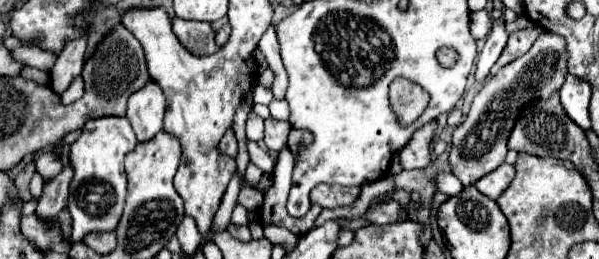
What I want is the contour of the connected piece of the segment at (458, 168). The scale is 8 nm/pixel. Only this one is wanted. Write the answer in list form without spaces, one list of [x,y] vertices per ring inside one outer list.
[[[543,31],[537,37],[537,43],[519,59],[515,59],[513,63],[509,63],[507,67],[503,67],[495,77],[489,77],[485,87],[477,93],[473,107],[469,111],[469,115],[465,117],[465,121],[455,129],[453,133],[453,147],[451,147],[451,155],[449,155],[449,163],[451,163],[451,171],[455,173],[455,177],[461,183],[475,183],[477,179],[481,179],[483,175],[491,173],[493,169],[497,169],[507,155],[507,139],[511,133],[511,127],[519,115],[519,111],[523,109],[525,103],[529,103],[531,99],[539,99],[539,97],[547,97],[551,95],[551,91],[559,91],[559,87],[563,85],[563,79],[567,75],[567,53],[565,53],[565,43],[563,37],[551,31]]]

